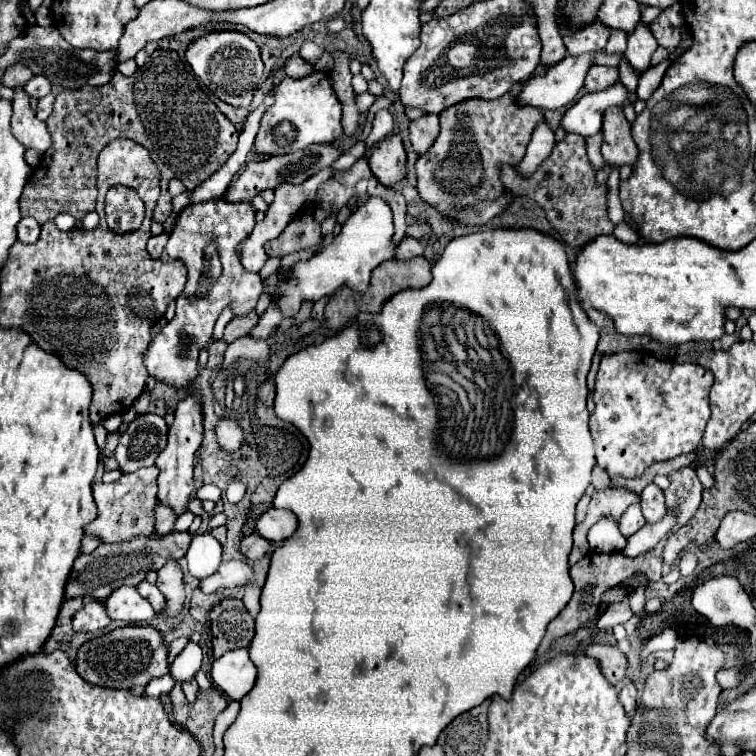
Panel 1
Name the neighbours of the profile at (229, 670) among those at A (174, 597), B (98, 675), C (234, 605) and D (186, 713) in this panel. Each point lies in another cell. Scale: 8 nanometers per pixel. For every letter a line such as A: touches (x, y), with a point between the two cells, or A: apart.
A: apart
B: apart
C: touches (228, 651)
D: touches (221, 692)

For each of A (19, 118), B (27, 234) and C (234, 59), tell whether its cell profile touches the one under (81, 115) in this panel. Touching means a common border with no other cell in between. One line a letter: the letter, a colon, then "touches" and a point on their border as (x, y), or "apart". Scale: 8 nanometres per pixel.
A: touches (50, 135)
B: touches (32, 217)
C: touches (192, 70)

